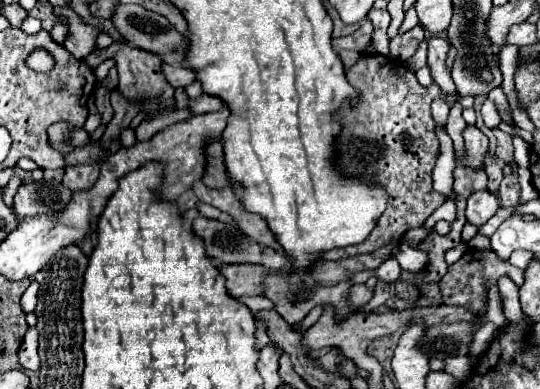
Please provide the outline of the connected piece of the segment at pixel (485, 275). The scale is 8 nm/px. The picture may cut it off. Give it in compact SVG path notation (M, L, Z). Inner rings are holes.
M477 249L477 261L469 261L469 255L461 258L457 262L449 265L445 277L439 281L443 295L443 303L446 305L464 306L479 313L485 305L487 291L497 283L499 277L509 275L517 285L523 285L523 271L519 267L513 267L509 261L503 261L495 255L495 251L479 251Z

